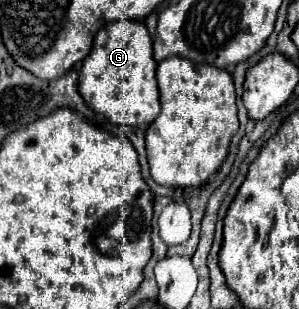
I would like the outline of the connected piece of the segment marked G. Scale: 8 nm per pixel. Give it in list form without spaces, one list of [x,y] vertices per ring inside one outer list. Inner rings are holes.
[[[120,20],[120,22],[108,22],[104,28],[98,30],[92,52],[86,56],[82,70],[80,70],[80,84],[78,90],[86,102],[88,108],[94,112],[104,114],[108,120],[132,128],[146,130],[150,122],[156,120],[160,114],[160,94],[158,94],[158,82],[156,82],[156,60],[152,58],[152,38],[148,36],[144,22],[132,22],[132,20]]]

